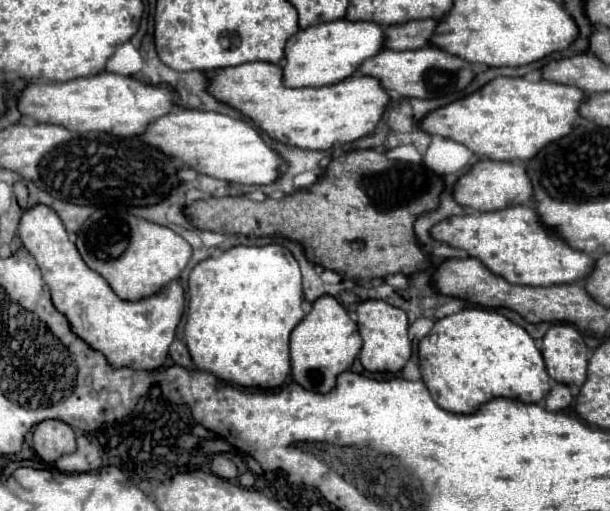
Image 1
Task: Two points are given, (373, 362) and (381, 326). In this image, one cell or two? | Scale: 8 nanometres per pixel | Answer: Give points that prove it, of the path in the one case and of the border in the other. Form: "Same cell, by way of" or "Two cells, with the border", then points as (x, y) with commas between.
Same cell, by way of (386, 353), (392, 335)

